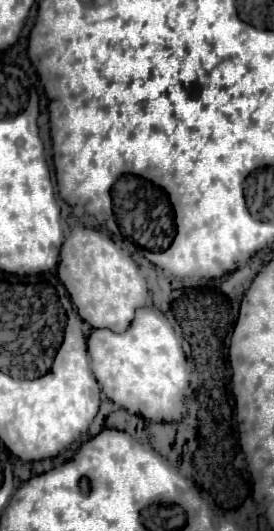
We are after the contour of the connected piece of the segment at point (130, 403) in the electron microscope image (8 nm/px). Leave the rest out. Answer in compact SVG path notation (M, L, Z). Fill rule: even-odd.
M143 308L137 312L133 324L123 334L109 332L105 328L93 330L87 346L93 374L111 402L123 406L131 414L143 416L149 422L173 424L187 416L187 356L173 326L157 308Z

